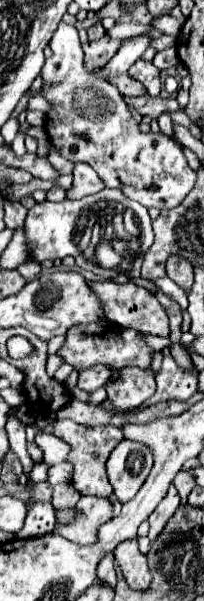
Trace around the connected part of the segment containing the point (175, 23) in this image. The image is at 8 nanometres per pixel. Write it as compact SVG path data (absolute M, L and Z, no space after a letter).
M163 16L163 18L159 18L157 22L151 22L151 26L153 26L153 28L157 28L157 30L161 30L163 34L177 36L177 34L179 34L179 30L181 30L181 26L183 26L183 22L185 22L185 18Z

